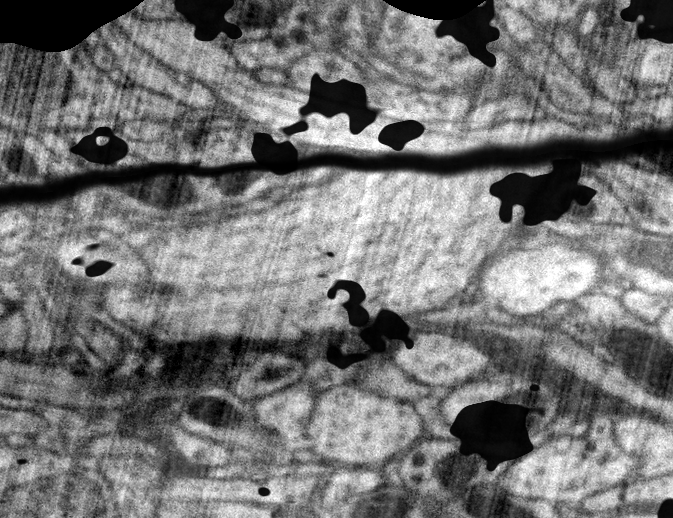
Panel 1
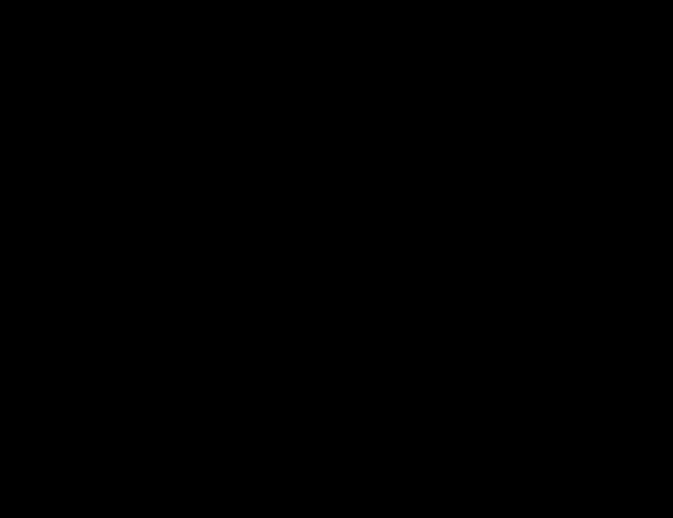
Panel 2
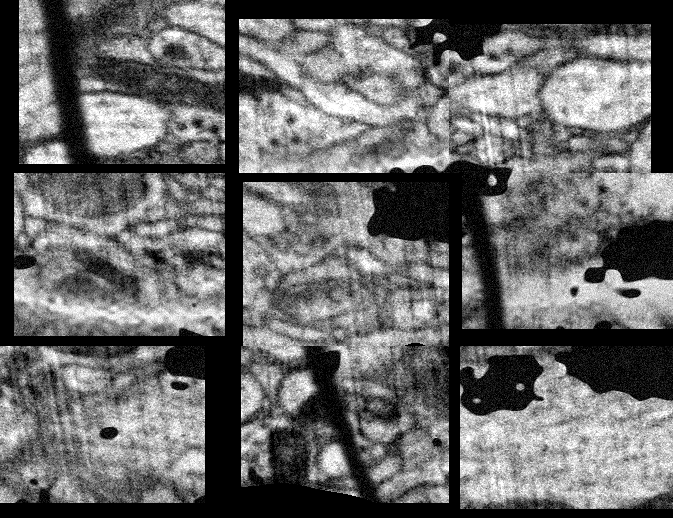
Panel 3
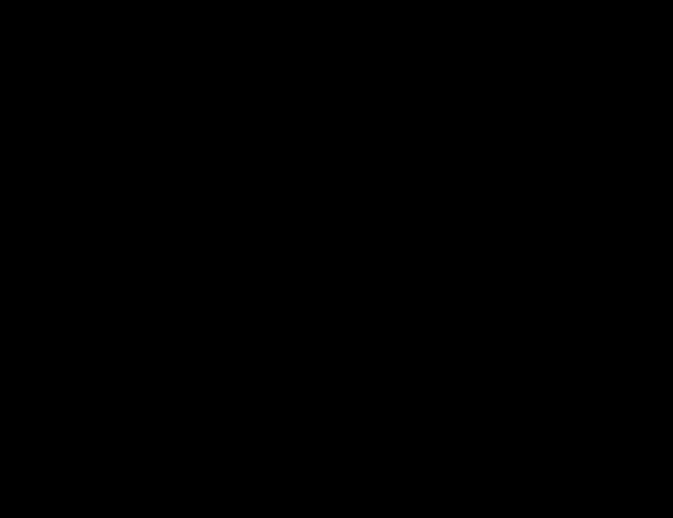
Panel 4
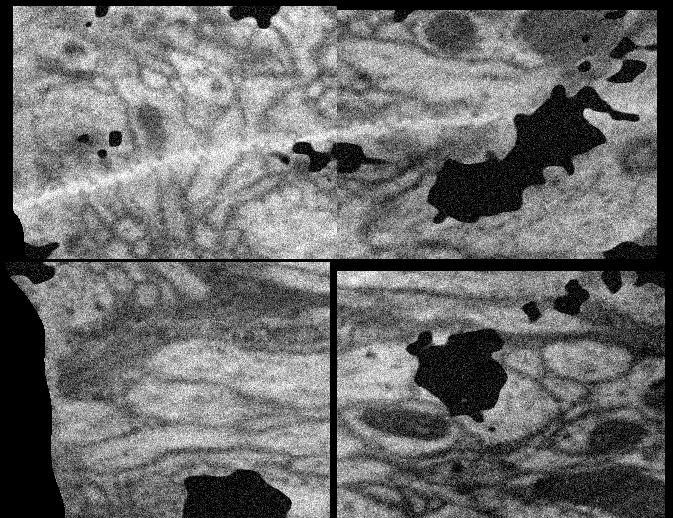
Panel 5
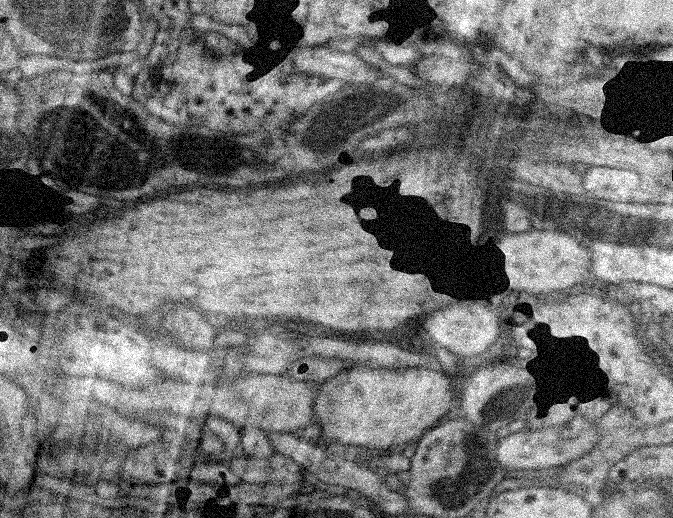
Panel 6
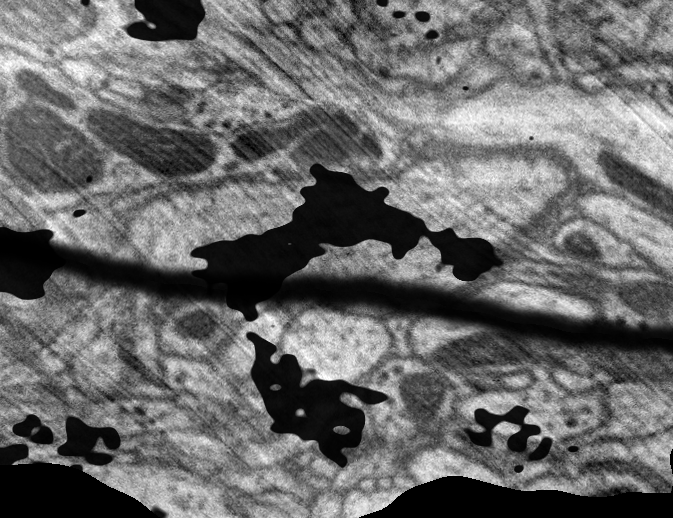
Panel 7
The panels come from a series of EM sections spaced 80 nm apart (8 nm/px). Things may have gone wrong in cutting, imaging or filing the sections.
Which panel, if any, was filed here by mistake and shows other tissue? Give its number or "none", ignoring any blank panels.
none

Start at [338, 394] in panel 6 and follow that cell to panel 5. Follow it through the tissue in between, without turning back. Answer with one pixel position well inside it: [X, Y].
[501, 407]

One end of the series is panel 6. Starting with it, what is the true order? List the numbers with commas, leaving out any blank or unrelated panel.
6, 3, 7, 1, 5

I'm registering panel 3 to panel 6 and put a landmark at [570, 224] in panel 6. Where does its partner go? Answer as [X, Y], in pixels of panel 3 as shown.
[129, 88]

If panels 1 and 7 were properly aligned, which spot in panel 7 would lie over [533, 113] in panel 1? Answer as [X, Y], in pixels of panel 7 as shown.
[534, 68]

